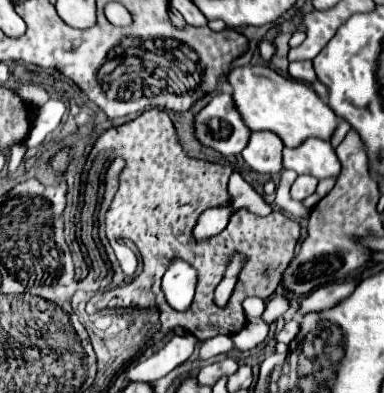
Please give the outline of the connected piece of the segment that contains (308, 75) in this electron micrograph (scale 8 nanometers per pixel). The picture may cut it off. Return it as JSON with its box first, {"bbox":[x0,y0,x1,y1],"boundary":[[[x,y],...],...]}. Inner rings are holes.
{"bbox":[289,61,317,83],"boundary":[[[295,61],[295,63],[289,63],[289,75],[291,75],[293,79],[305,81],[305,83],[311,83],[311,81],[317,79],[311,61]]]}

